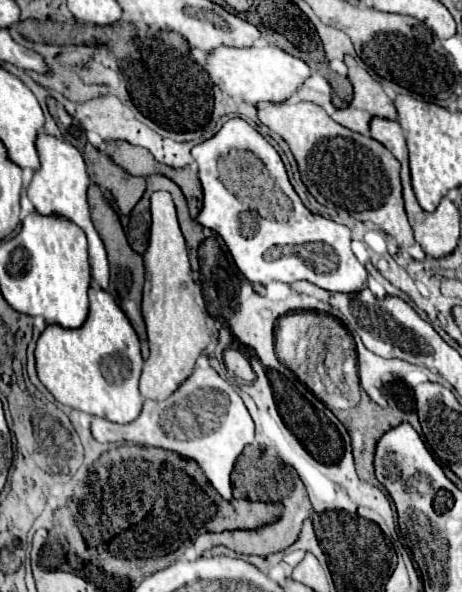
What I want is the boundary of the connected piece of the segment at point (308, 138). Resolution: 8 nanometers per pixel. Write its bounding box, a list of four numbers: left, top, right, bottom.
[258,101,426,259]

